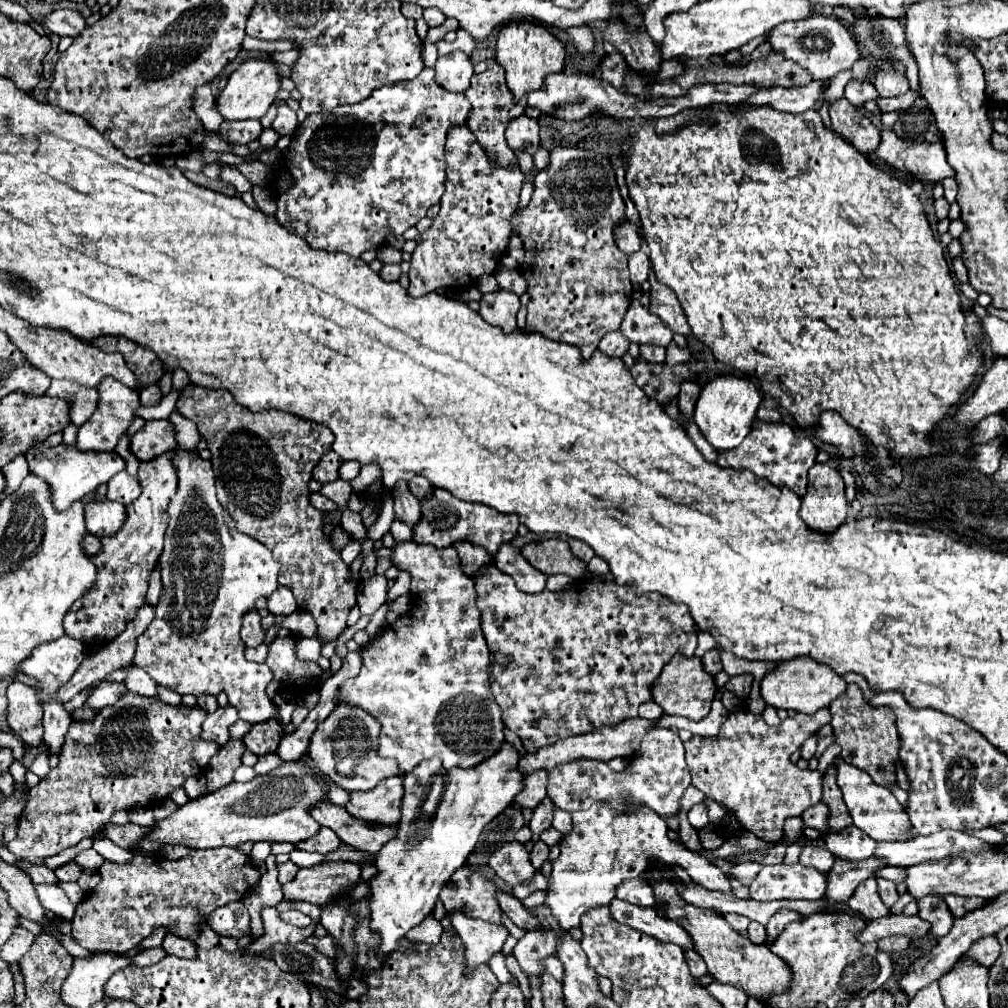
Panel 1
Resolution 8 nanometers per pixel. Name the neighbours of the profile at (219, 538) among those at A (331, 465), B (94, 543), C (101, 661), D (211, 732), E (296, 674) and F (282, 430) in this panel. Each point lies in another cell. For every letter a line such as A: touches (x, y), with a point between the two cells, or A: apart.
A: apart
B: apart
C: touches (141, 633)
D: touches (235, 708)
E: touches (270, 669)
F: touches (235, 521)

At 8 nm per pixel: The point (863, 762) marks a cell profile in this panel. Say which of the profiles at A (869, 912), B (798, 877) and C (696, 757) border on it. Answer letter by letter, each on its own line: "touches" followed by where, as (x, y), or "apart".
A: apart
B: apart
C: touches (831, 715)

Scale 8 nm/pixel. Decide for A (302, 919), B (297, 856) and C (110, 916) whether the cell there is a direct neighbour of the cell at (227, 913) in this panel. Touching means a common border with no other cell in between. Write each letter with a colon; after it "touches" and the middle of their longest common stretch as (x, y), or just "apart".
A: apart
B: apart
C: touches (219, 907)

